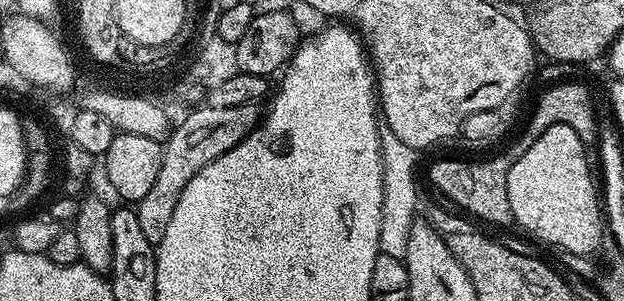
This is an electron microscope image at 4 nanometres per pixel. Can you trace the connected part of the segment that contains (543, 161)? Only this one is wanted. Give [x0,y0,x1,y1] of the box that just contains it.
[507,122,606,255]

